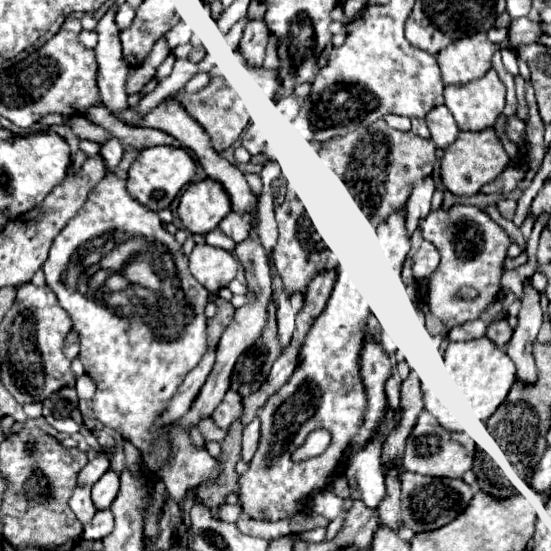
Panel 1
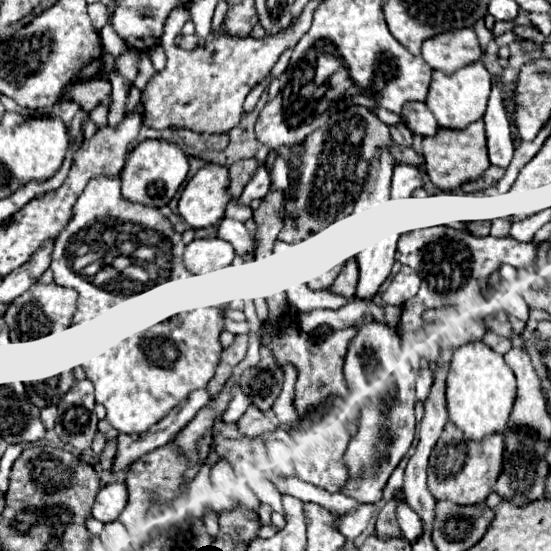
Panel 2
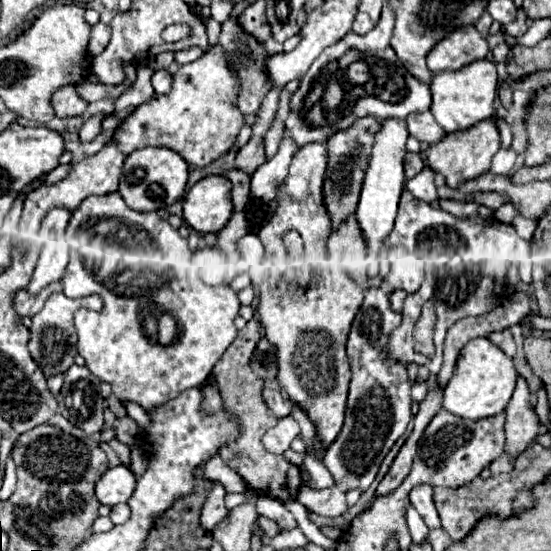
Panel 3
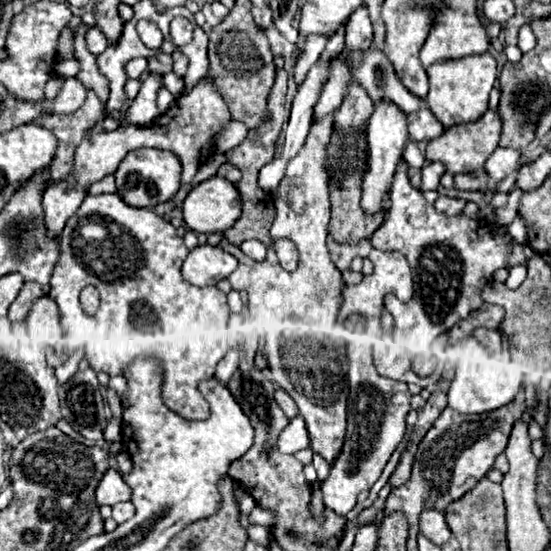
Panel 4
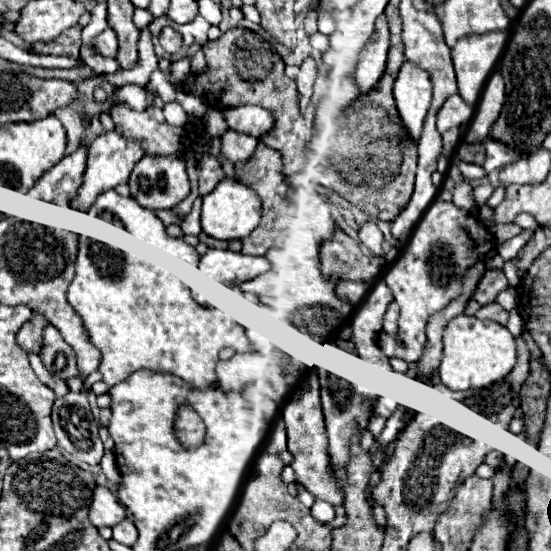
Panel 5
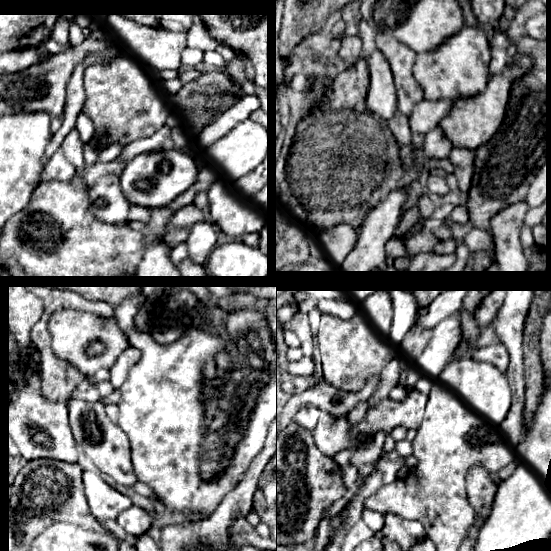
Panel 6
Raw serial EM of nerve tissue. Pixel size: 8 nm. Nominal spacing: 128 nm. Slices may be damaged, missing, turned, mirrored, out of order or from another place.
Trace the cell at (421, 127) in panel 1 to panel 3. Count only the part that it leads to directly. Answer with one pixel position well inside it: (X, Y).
(414, 164)

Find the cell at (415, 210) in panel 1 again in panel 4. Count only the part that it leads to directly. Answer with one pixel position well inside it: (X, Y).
(432, 175)

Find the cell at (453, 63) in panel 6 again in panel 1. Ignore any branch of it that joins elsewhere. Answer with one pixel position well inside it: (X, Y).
(474, 106)

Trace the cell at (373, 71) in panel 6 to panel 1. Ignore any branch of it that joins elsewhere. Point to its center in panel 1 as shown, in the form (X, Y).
(326, 390)

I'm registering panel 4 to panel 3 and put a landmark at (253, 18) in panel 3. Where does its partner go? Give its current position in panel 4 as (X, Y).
(251, 17)

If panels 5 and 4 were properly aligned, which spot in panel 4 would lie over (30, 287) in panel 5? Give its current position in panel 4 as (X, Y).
(24, 268)

